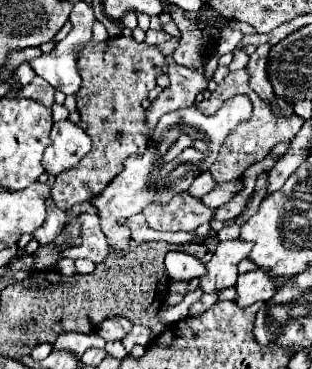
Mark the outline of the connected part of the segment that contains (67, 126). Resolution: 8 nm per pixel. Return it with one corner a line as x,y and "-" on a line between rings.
58,121
50,131
52,143
44,151
42,165
50,175
58,175
74,167
88,151
90,137
72,121

